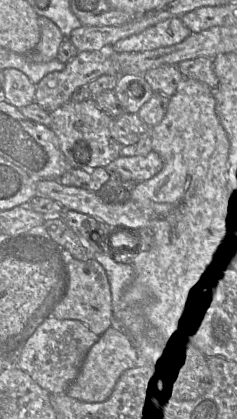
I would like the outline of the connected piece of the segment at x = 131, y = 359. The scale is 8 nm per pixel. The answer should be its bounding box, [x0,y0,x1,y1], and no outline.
[66,327,137,403]

